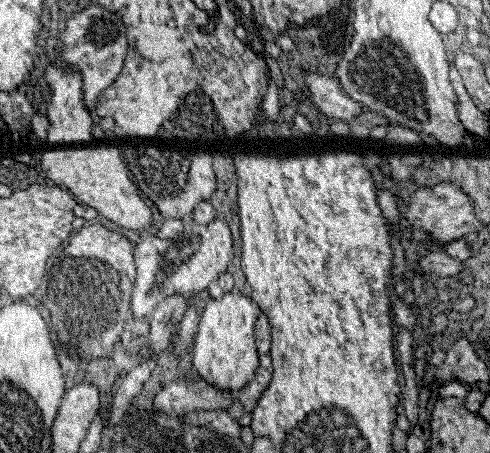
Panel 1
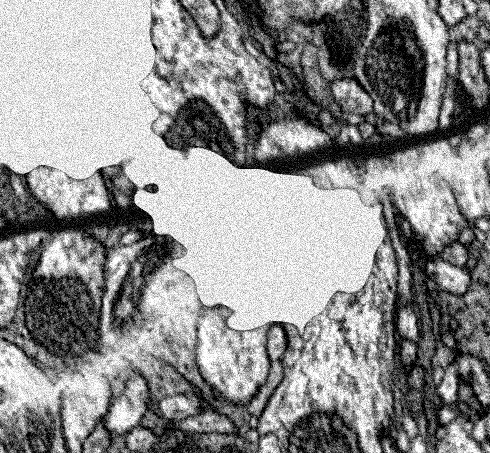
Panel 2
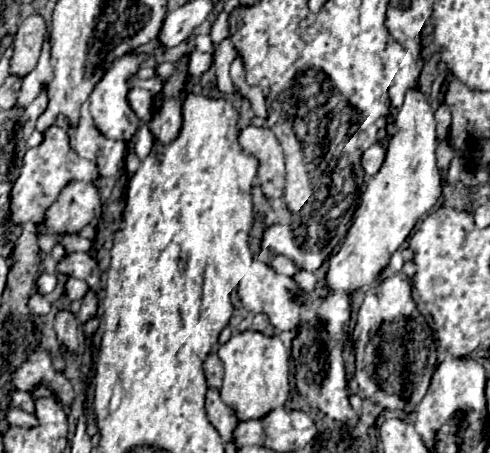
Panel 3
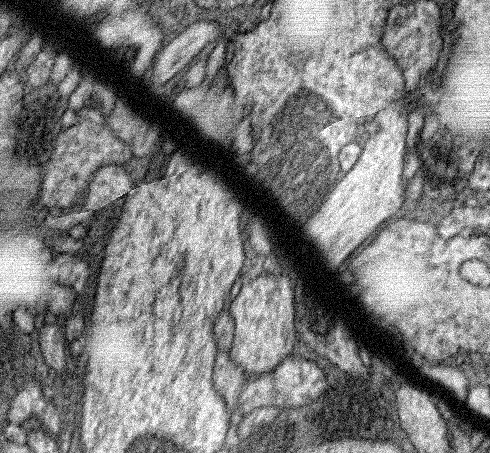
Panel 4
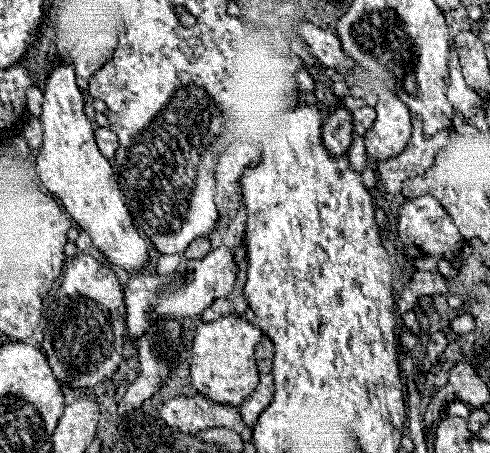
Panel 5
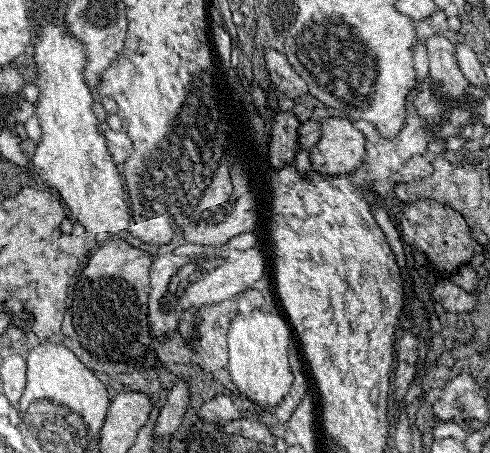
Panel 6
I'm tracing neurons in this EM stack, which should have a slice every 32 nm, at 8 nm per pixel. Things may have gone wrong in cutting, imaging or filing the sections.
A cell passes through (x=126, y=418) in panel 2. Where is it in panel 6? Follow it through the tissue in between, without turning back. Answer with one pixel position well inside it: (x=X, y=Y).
(x=169, y=419)

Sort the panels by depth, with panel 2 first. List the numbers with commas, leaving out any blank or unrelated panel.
2, 6, 1, 5, 3, 4

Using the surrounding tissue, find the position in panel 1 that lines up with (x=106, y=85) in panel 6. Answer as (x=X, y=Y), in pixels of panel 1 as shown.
(x=106, y=106)

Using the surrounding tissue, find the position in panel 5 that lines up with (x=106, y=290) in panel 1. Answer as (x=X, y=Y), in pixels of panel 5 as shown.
(x=99, y=327)

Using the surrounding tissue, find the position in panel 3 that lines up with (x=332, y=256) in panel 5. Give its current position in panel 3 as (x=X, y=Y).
(x=168, y=238)

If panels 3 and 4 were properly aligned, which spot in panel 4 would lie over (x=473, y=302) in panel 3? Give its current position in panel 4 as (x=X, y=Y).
(x=448, y=307)

